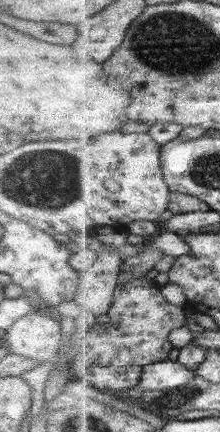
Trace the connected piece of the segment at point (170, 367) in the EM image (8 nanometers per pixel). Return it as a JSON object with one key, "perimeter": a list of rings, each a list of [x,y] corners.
{"perimeter":[[[177,360],[145,365],[142,372],[138,388],[145,392],[173,390],[196,377],[196,372]]]}

